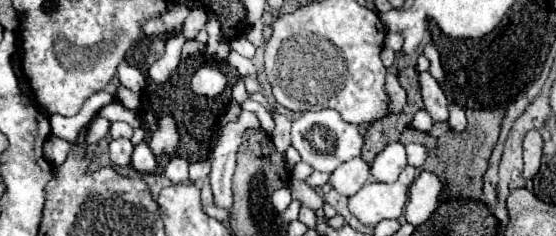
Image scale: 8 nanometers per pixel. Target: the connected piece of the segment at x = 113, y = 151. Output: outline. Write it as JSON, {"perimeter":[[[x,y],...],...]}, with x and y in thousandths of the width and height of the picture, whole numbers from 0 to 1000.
{"perimeter":[[[201,589],[198,597],[198,674],[205,699],[216,699],[216,708],[227,708],[234,699],[234,674],[237,674],[237,631],[241,614],[234,606],[234,589]]]}

